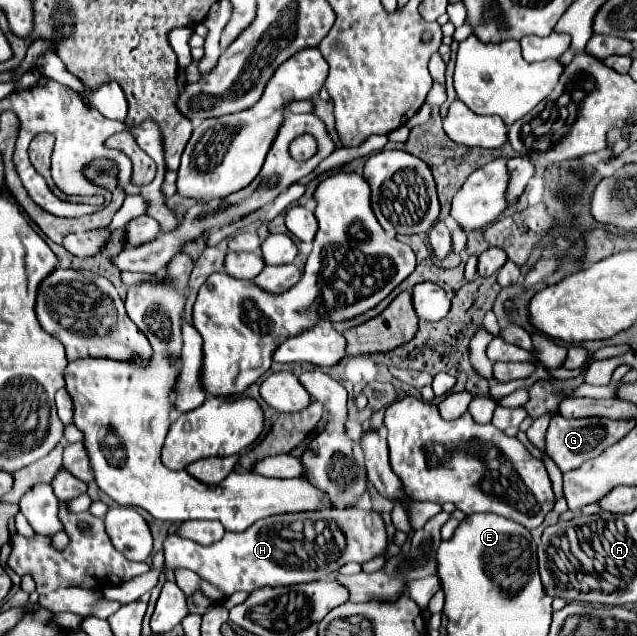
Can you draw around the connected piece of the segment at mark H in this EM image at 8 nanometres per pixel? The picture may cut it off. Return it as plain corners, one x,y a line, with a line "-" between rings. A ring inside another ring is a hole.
324,508
316,512
280,514
248,526
244,532
226,532
222,540
202,546
182,536
168,536
164,542
164,570
192,570
202,580
216,586
224,596
238,590
254,592
264,586
294,586
324,580
348,562
368,562
384,554
388,544
384,520
374,510
-
304,522
312,522
304,530
-
304,534
308,536
304,540

